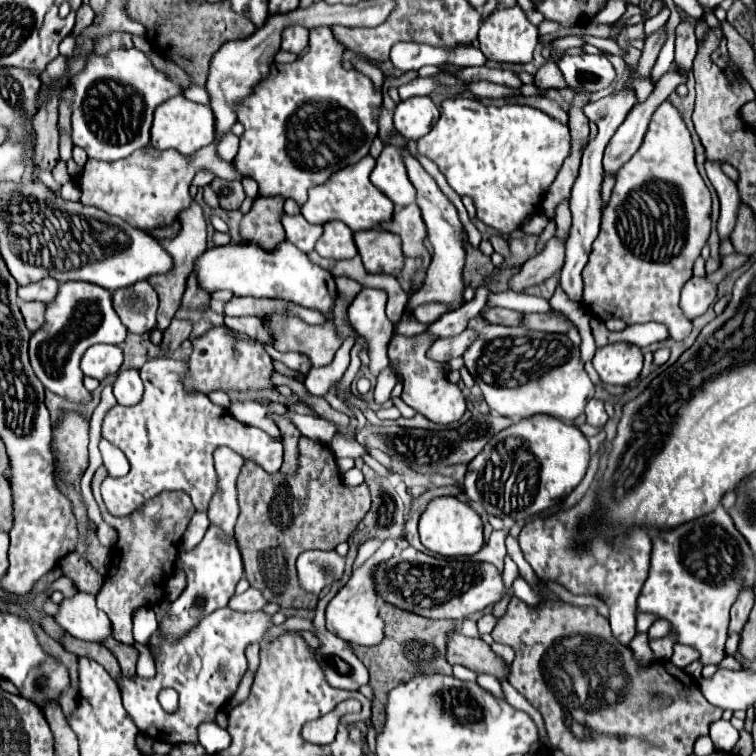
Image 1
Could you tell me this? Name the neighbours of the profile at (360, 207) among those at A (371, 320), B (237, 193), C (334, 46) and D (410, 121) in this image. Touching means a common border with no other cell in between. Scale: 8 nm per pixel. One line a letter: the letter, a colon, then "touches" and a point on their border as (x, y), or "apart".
A: apart
B: apart
C: touches (329, 177)
D: apart

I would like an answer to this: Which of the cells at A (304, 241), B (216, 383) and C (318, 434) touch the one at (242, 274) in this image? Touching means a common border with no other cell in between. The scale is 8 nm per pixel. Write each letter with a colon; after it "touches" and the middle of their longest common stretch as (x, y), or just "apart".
A: touches (295, 245)
B: apart
C: apart

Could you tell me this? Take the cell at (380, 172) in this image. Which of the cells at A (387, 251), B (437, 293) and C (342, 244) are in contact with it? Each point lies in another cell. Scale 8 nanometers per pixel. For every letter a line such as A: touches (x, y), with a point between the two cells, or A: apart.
A: apart
B: touches (405, 168)
C: apart

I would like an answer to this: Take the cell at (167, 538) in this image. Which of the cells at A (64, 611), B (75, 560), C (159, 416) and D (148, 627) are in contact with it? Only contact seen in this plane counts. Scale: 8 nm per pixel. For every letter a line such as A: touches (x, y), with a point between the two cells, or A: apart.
A: touches (105, 614)
B: touches (101, 586)
C: touches (142, 503)
D: touches (132, 620)

